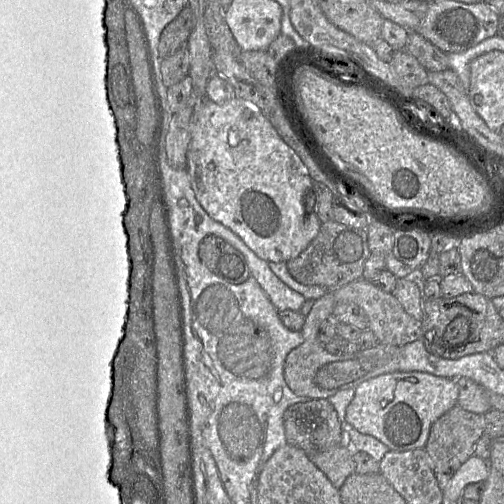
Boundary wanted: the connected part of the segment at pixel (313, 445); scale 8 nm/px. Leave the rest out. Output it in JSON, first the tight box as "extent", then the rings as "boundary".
{"extent":[284,399,344,455],"boundary":[[[310,399],[291,405],[284,413],[286,443],[314,455],[337,446],[344,446],[344,427],[328,399]]]}

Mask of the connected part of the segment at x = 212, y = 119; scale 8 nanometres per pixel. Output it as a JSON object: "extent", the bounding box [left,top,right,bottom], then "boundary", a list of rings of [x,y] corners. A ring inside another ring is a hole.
{"extent":[190,97,321,262],"boundary":[[[234,97],[225,103],[216,103],[207,100],[204,104],[190,146],[190,170],[193,178],[193,190],[196,198],[205,211],[216,221],[222,223],[238,235],[261,259],[267,262],[288,262],[295,259],[303,252],[309,243],[317,236],[321,222],[313,211],[313,206],[305,207],[306,191],[312,188],[312,178],[307,167],[297,153],[282,139],[269,118],[252,101]]]}

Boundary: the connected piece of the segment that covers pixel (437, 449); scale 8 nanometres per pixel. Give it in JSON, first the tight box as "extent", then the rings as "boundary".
{"extent":[425,405,483,491],"boundary":[[[458,405],[451,408],[433,423],[425,450],[433,462],[434,473],[442,491],[447,487],[462,464],[475,455],[476,443],[483,435],[483,415],[466,411]]]}

